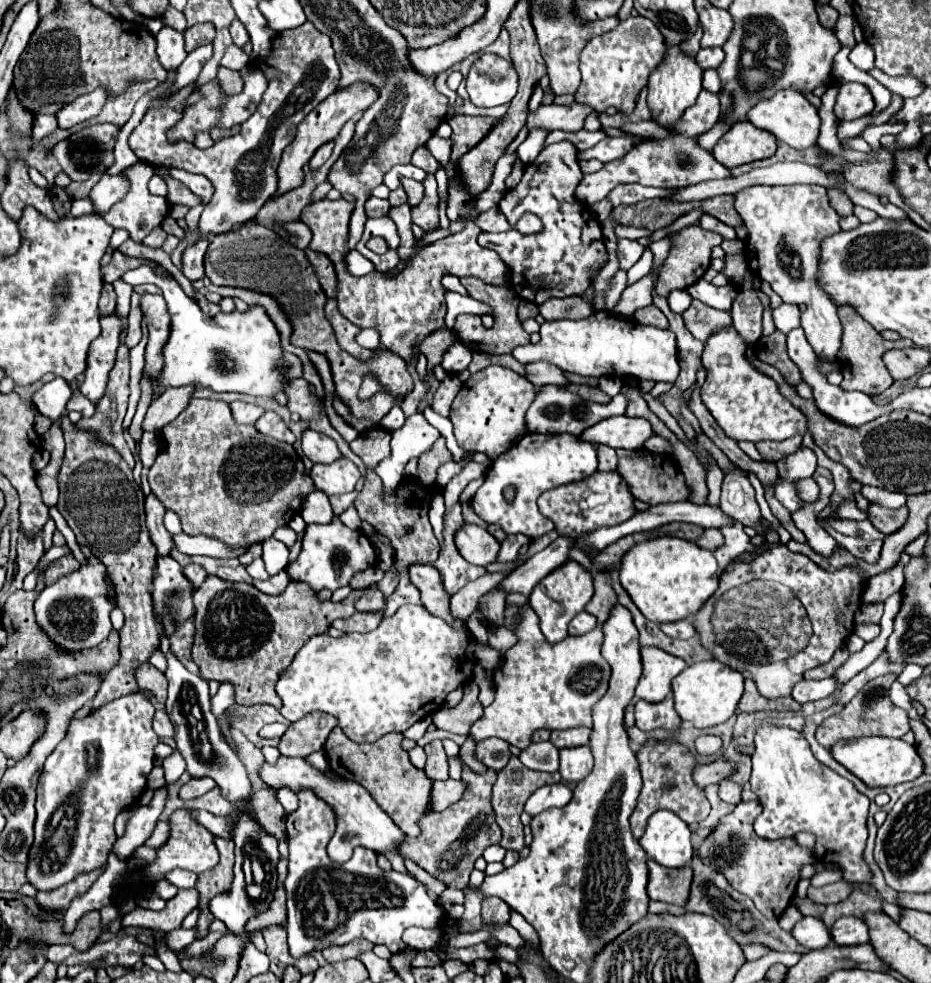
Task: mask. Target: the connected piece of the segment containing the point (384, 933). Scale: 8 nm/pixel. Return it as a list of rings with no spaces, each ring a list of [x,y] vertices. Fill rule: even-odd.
[[[312,791],[298,793],[300,807],[286,819],[288,835],[288,951],[292,957],[312,955],[312,951],[326,949],[330,945],[346,945],[354,939],[368,939],[374,945],[386,945],[392,953],[404,951],[402,934],[411,926],[440,927],[444,911],[420,885],[406,873],[382,871],[376,865],[376,853],[366,847],[356,847],[348,863],[334,863],[326,853],[326,843],[334,835],[336,817],[332,807],[312,795]],[[320,901],[336,901],[338,915],[336,927],[322,933],[320,937]]]

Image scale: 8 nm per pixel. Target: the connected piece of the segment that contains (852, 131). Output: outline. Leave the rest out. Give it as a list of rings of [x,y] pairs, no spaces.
[[[870,115],[864,117],[864,119],[856,119],[856,121],[848,121],[848,123],[846,123],[846,121],[844,121],[844,123],[838,123],[836,135],[838,135],[838,139],[854,137],[854,135],[858,135],[868,123],[870,123]]]

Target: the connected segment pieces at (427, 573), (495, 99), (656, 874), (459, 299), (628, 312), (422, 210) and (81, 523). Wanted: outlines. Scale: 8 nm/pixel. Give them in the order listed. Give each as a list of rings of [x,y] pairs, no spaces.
[[[412,565],[408,567],[410,579],[416,585],[416,589],[422,593],[422,605],[430,611],[436,613],[438,617],[446,619],[446,622],[457,629],[465,626],[465,622],[454,619],[448,611],[450,595],[446,593],[440,573],[434,567],[428,565]]]
[[[484,53],[466,75],[466,91],[476,107],[496,107],[510,103],[518,89],[518,73],[506,59]]]
[[[648,861],[650,881],[648,881],[648,897],[652,901],[664,901],[672,905],[686,905],[692,885],[692,867],[686,865],[682,869],[668,869],[658,865],[656,861]]]
[[[454,291],[446,293],[446,303],[448,303],[448,313],[446,313],[446,325],[448,325],[448,329],[452,329],[456,317],[462,315],[462,313],[472,313],[472,315],[480,315],[480,317],[482,315],[492,315],[494,317],[492,307],[488,307],[486,303],[476,301],[472,297],[462,297],[462,295],[454,293]]]
[[[646,275],[644,279],[640,279],[640,283],[634,283],[632,287],[624,289],[618,305],[614,307],[614,313],[624,317],[624,319],[632,319],[632,315],[642,309],[652,305],[652,277]]]
[[[428,175],[424,181],[424,199],[418,207],[411,208],[412,223],[422,227],[426,233],[440,227],[438,223],[438,193],[436,193],[436,179]]]
[[[68,415],[62,417],[60,427],[66,439],[66,453],[58,475],[60,499],[56,507],[74,531],[78,545],[88,547],[92,555],[108,567],[118,593],[118,607],[126,615],[126,623],[120,631],[120,661],[106,675],[96,699],[92,701],[92,711],[96,711],[122,695],[136,693],[136,669],[142,663],[148,663],[150,655],[160,647],[150,597],[158,551],[146,527],[144,493],[134,481],[128,463],[110,443],[100,441],[92,431],[70,423]]]

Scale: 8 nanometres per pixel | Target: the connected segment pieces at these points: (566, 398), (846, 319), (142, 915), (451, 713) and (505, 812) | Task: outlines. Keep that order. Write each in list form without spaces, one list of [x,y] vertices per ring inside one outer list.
[[[546,385],[536,391],[536,397],[526,413],[526,425],[528,425],[528,431],[532,431],[532,433],[580,435],[584,429],[596,425],[598,421],[602,421],[606,417],[624,415],[627,405],[627,399],[622,394],[616,395],[607,404],[586,403],[584,399],[580,399],[576,393],[568,391],[566,387]]]
[[[840,307],[838,317],[840,317],[842,327],[844,327],[842,347],[840,347],[840,355],[838,355],[840,367],[842,367],[842,373],[844,373],[844,381],[840,383],[840,389],[844,389],[844,391],[862,391],[870,397],[884,393],[894,383],[892,375],[888,373],[886,365],[882,363],[884,351],[912,347],[912,341],[910,339],[900,339],[900,341],[882,339],[882,335],[876,329],[868,327],[868,323],[864,323],[850,307]]]
[[[180,889],[172,901],[166,903],[162,911],[150,911],[136,907],[124,919],[124,927],[150,927],[156,931],[170,933],[182,925],[182,919],[198,907],[198,891],[196,889]]]
[[[470,681],[464,685],[464,699],[456,707],[442,707],[432,715],[432,723],[438,729],[456,735],[468,735],[470,727],[480,719],[482,705],[478,701],[478,685]]]
[[[510,757],[508,765],[502,771],[498,771],[498,779],[496,779],[494,787],[492,787],[492,807],[494,807],[494,813],[496,813],[496,823],[502,829],[500,845],[504,849],[524,849],[524,833],[522,833],[522,823],[520,823],[520,813],[524,811],[524,803],[542,785],[558,783],[558,781],[562,781],[558,773],[530,771],[530,769],[526,769],[522,765],[522,761],[518,757]]]

